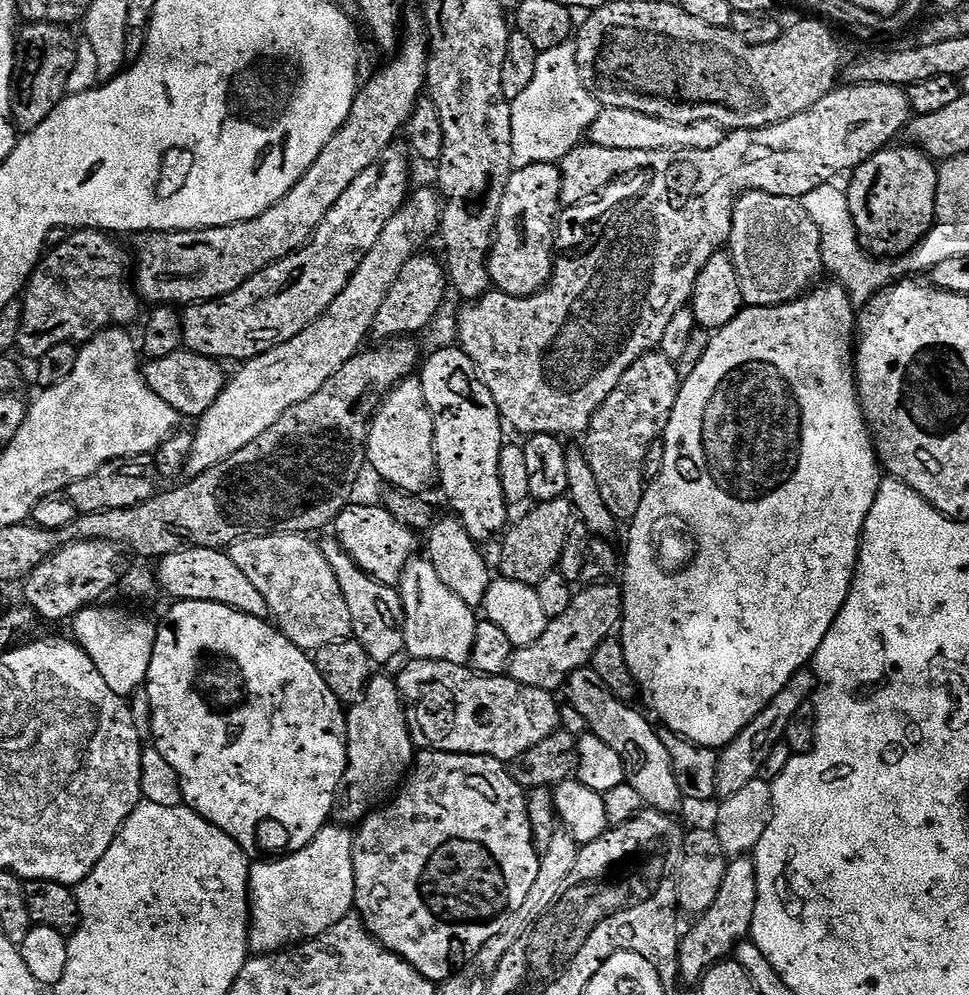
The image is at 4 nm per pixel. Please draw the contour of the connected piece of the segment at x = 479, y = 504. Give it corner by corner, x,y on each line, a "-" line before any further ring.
459,346
440,348
423,361
418,379
434,422
434,450
438,488
444,491
451,511
477,542
492,540
509,527
510,505
504,501
498,462
506,437
500,411
480,380
474,362

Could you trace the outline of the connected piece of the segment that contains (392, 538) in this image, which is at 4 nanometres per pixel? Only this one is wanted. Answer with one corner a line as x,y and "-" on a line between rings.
349,502
338,514
334,525
335,540
367,576
373,576
380,584
399,585
405,566
417,555
417,533
398,522
379,503
356,503

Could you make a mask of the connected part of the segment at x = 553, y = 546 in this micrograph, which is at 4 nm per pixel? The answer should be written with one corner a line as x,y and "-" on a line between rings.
567,498
539,502
532,507
527,509
529,512
517,524
515,521
503,533
499,575
506,580
535,586
542,582
542,578
546,578
546,574
557,571
562,550
570,542
568,523
574,520
574,509
571,500

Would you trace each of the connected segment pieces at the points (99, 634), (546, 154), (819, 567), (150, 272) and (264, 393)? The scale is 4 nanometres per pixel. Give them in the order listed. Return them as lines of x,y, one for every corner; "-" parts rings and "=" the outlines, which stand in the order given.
104,606
84,608
73,617
72,636
75,643
98,667
99,674
105,679
110,690
128,698
139,687
141,689
147,681
157,627
154,622
152,624
136,614
118,608
100,607
=
573,41
540,53
534,79
511,102
511,162
514,170
526,166
559,163
583,139
602,106
585,88
=
835,282
823,284
821,283
819,286
813,287
811,291
801,296
799,300
794,300
790,304
779,304
773,308
745,307
726,327
719,329
709,339
706,354
702,354
702,362
698,362
698,366
694,366
694,374
690,374
690,378
683,380
680,385
680,397
670,414
670,422
666,426
662,437
664,445
662,470
645,487
642,506
638,506
638,514
634,514
634,518
630,521
629,528
632,529
628,532
628,548
632,552
627,553
625,551
622,556
624,614
618,629
618,636
624,642
626,662
630,666
632,677
636,680
637,689
642,693
642,696
648,699
648,704
652,707
653,713
651,712
651,715
661,725
664,723
663,727
667,731
678,734
698,746
719,750
725,748
730,742
734,742
734,738
738,738
738,734
742,734
742,730
746,730
746,726
750,726
750,722
754,722
754,718
758,718
758,714
763,708
776,697
778,690
782,690
782,686
786,686
786,682
790,682
790,678
794,678
794,674
801,671
807,665
804,664
807,660
809,663
815,657
816,652
822,646
822,642
830,630
830,626
838,618
838,614
842,610
849,592
852,591
852,577
857,575
858,572
860,535
864,529
866,514
870,514
870,506
874,506
874,498
880,489
882,469
876,458
876,448
872,444
872,436
868,432
868,423
864,421
864,415
860,409
860,397
856,394
854,329
858,324
858,316
844,287
=
409,11
406,16
406,31
391,57
392,60
373,80
365,79
362,87
354,98
354,106
350,106
350,114
346,122
326,142
322,154
310,166
306,174
292,189
282,197
270,210
258,214
258,218
243,220
230,226
221,228
203,228
193,232
142,232
135,237
136,256
140,265
134,268
134,287
141,299
149,305
171,304
173,306
187,306
199,304
201,300
217,300
220,296
230,294
242,286
242,282
258,274
266,266
286,258
292,252
297,252
303,244
308,243
317,226
330,214
330,206
350,190
350,182
366,170
366,166
374,166
378,158
387,148
393,147
396,135
401,135
402,129
407,125
414,106
420,100
428,82
428,37
425,35
424,17
419,11
=
420,188
411,193
404,204
386,222
386,230
374,242
374,250
362,258
362,266
346,282
342,294
330,302
330,306
306,330
302,330
290,342
263,352
239,365
236,377
225,383
222,394
199,417
197,428
194,428
192,452
188,455
186,472
189,477
201,476
206,470
226,462
230,454
238,454
242,446
250,446
258,434
266,434
290,406
306,402
310,394
322,390
322,382
330,374
338,374
350,358
365,347
364,339
373,331
378,306
386,298
390,286
402,274
402,266
421,251
427,236
435,237
440,227
441,197
437,189

